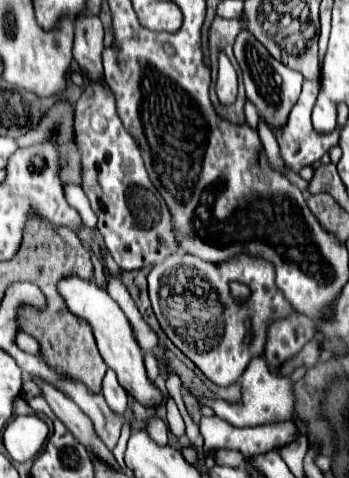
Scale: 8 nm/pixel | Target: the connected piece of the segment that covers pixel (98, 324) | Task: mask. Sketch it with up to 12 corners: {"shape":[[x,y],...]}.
{"shape":[[77,276],[59,282],[87,318],[105,364],[145,408],[163,392],[149,380],[127,316],[105,290]]}

